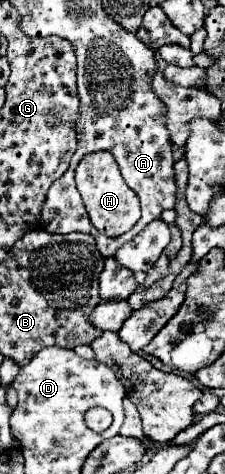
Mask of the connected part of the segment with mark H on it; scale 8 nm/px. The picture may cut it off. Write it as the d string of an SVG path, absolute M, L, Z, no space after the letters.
M98 151L86 155L76 167L76 185L84 199L86 211L90 215L92 225L108 237L120 237L128 229L132 229L141 216L140 202L137 195L124 183L118 163L108 151Z

